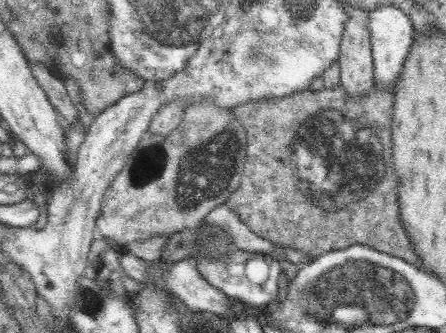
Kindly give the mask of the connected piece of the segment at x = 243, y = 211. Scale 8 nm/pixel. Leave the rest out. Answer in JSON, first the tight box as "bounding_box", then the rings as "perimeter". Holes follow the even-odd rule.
{"bounding_box":[227,83,422,266],"perimeter":[[[374,83],[368,95],[352,97],[339,84],[320,91],[304,89],[284,97],[262,97],[237,105],[233,112],[247,131],[248,157],[241,185],[227,199],[228,206],[251,231],[273,243],[299,249],[307,255],[308,262],[324,252],[362,244],[421,266],[422,258],[414,252],[414,244],[400,218],[391,143],[395,85],[378,89]],[[297,214],[304,214],[308,220],[301,231],[279,225],[278,215]]]}

